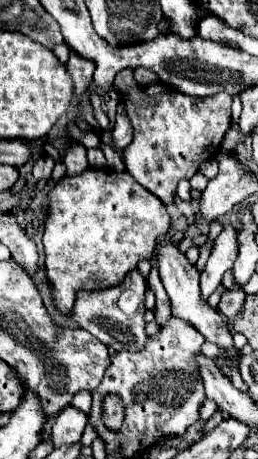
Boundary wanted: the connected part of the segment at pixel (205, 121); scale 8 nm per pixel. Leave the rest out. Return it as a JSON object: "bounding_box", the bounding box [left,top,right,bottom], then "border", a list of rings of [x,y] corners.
{"bounding_box":[115,70,231,206],"border":[[[121,70],[115,76],[115,90],[123,94],[127,116],[135,128],[133,142],[123,150],[125,170],[169,206],[175,204],[177,184],[191,180],[199,164],[215,158],[221,150],[221,140],[231,126],[231,96],[191,98],[163,88],[163,84],[137,86],[133,70]]]}

